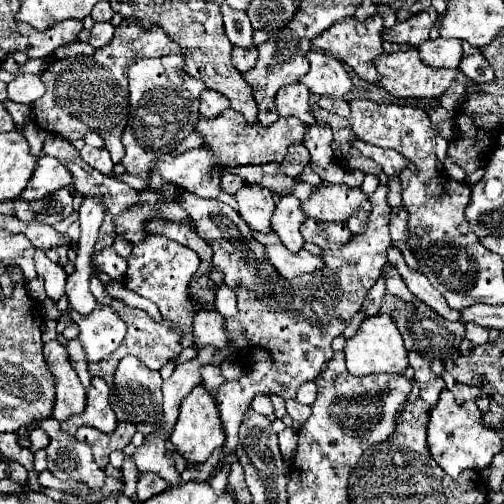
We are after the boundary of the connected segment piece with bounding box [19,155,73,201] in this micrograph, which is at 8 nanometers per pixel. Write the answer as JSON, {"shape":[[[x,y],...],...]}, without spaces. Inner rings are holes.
{"shape":[[[45,155],[39,159],[35,173],[31,175],[31,181],[27,183],[27,189],[23,189],[19,199],[37,201],[37,199],[43,199],[57,189],[69,187],[71,183],[73,183],[71,173],[55,157]]]}

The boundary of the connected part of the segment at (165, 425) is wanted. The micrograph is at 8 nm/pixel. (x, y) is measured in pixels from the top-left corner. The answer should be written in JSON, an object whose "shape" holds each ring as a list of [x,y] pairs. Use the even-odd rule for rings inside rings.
{"shape":[[[205,347],[205,349],[199,349],[197,357],[187,361],[187,363],[181,363],[175,367],[173,375],[163,383],[163,423],[157,427],[157,431],[173,431],[173,425],[177,421],[177,415],[179,415],[179,407],[181,407],[181,401],[191,393],[191,389],[195,385],[201,383],[201,365],[207,365],[211,363],[213,359],[213,353],[217,349],[213,347]]]}

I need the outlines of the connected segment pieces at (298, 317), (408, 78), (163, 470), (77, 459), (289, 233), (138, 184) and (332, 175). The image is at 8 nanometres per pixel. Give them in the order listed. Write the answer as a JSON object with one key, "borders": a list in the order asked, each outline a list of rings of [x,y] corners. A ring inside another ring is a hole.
{"borders":[[[[379,185],[375,193],[369,195],[369,201],[371,201],[371,213],[367,219],[367,229],[359,235],[353,235],[353,239],[347,245],[343,245],[343,249],[325,251],[321,255],[325,267],[319,269],[319,273],[303,273],[295,277],[295,281],[283,279],[283,293],[273,293],[271,297],[265,299],[259,299],[255,293],[243,287],[233,289],[237,295],[239,311],[235,317],[225,317],[225,329],[229,335],[229,343],[233,343],[237,347],[237,353],[241,353],[235,355],[235,359],[243,367],[243,373],[235,381],[225,381],[217,391],[221,419],[227,425],[227,455],[235,453],[239,425],[257,393],[273,391],[283,399],[293,399],[295,391],[303,383],[317,379],[317,375],[327,367],[327,361],[331,361],[333,357],[331,341],[339,337],[343,329],[349,325],[349,319],[359,311],[367,291],[375,285],[383,267],[387,265],[385,255],[387,255],[387,247],[391,245],[391,235],[387,229],[389,215],[391,215],[391,207],[387,203],[387,185]]],[[[407,49],[407,51],[397,51],[391,55],[381,55],[375,61],[377,71],[383,75],[383,79],[379,81],[379,87],[383,87],[387,93],[395,95],[395,97],[429,97],[429,99],[437,99],[443,91],[447,91],[447,87],[451,85],[457,69],[433,69],[421,63],[417,49]]],[[[157,437],[157,441],[145,441],[143,445],[139,445],[135,449],[135,455],[133,455],[133,461],[135,461],[135,467],[141,473],[157,473],[161,479],[169,481],[171,485],[181,485],[181,475],[179,471],[175,469],[175,461],[167,457],[167,447],[165,447],[165,441],[167,437]]],[[[45,419],[41,423],[41,429],[47,431],[47,435],[51,437],[47,451],[47,463],[49,463],[49,471],[61,479],[73,479],[79,483],[85,483],[93,489],[103,487],[105,481],[105,473],[103,469],[99,469],[99,465],[95,465],[91,449],[87,447],[85,441],[77,441],[75,435],[63,433],[63,429],[59,429],[61,423],[55,419]]],[[[293,195],[283,197],[277,203],[277,209],[271,217],[271,229],[279,235],[281,243],[289,251],[299,251],[303,247],[303,237],[299,233],[299,227],[305,219],[305,213],[299,207],[299,199]]],[[[123,174],[119,177],[115,177],[115,179],[119,179],[124,183],[130,184],[131,187],[137,191],[141,191],[149,187],[149,183],[145,176],[134,177],[129,174]]],[[[309,162],[308,166],[311,167],[321,177],[323,181],[327,181],[331,184],[343,183],[345,171],[340,165],[338,165],[338,167],[334,165],[329,169],[323,169]]]]}

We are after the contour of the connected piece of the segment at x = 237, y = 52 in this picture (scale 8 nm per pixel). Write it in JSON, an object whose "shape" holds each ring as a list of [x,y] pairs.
{"shape":[[[233,47],[231,51],[231,61],[235,65],[235,69],[239,73],[247,73],[249,69],[255,67],[255,61],[257,61],[257,49],[239,49],[239,47]]]}

